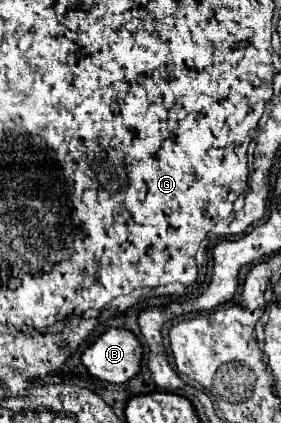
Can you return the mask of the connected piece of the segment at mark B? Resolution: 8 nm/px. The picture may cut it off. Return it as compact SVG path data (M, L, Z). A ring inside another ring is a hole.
M106 328L82 354L82 364L90 376L124 384L140 372L142 344L138 338L124 328Z

